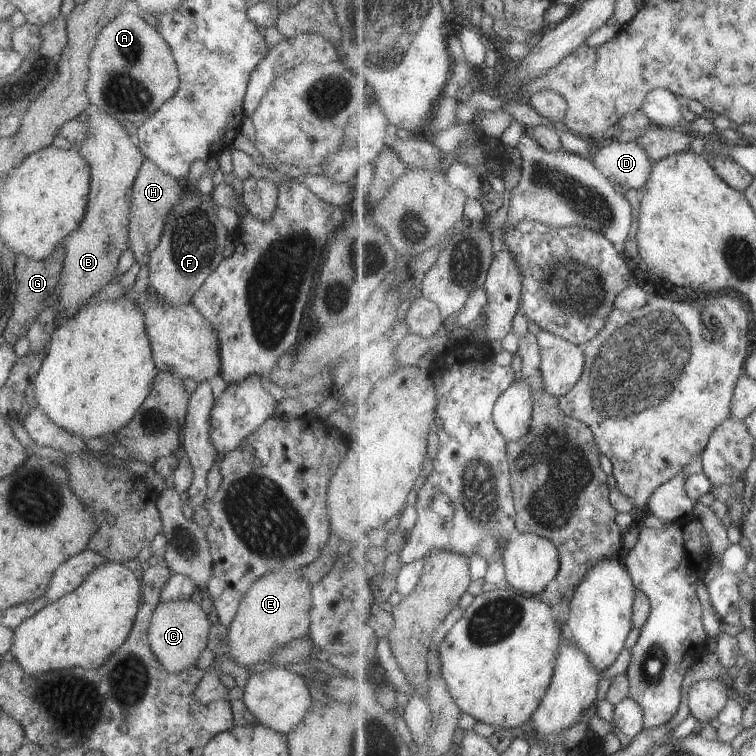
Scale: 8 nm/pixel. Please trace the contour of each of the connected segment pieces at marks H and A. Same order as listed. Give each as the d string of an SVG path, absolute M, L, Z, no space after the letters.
M143 156L137 176L131 187L130 213L128 220L128 248L137 264L146 264L148 256L159 242L168 212L184 192L184 183L166 175L147 157Z
M137 13L115 15L101 30L88 54L84 91L88 104L120 123L140 125L179 88L171 49L158 30Z

